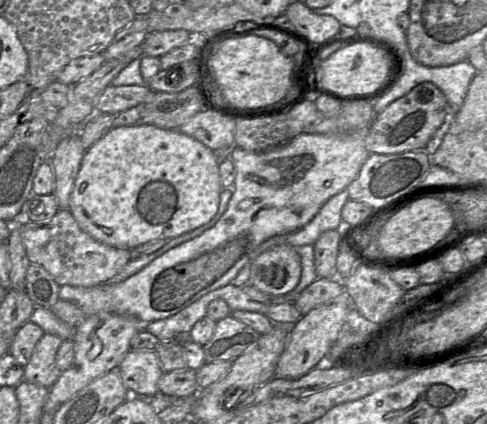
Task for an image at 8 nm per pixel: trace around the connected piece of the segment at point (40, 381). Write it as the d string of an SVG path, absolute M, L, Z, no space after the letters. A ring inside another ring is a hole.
M44 334L36 344L30 361L24 366L25 381L51 388L61 371L56 366L56 353L63 340L53 334Z

